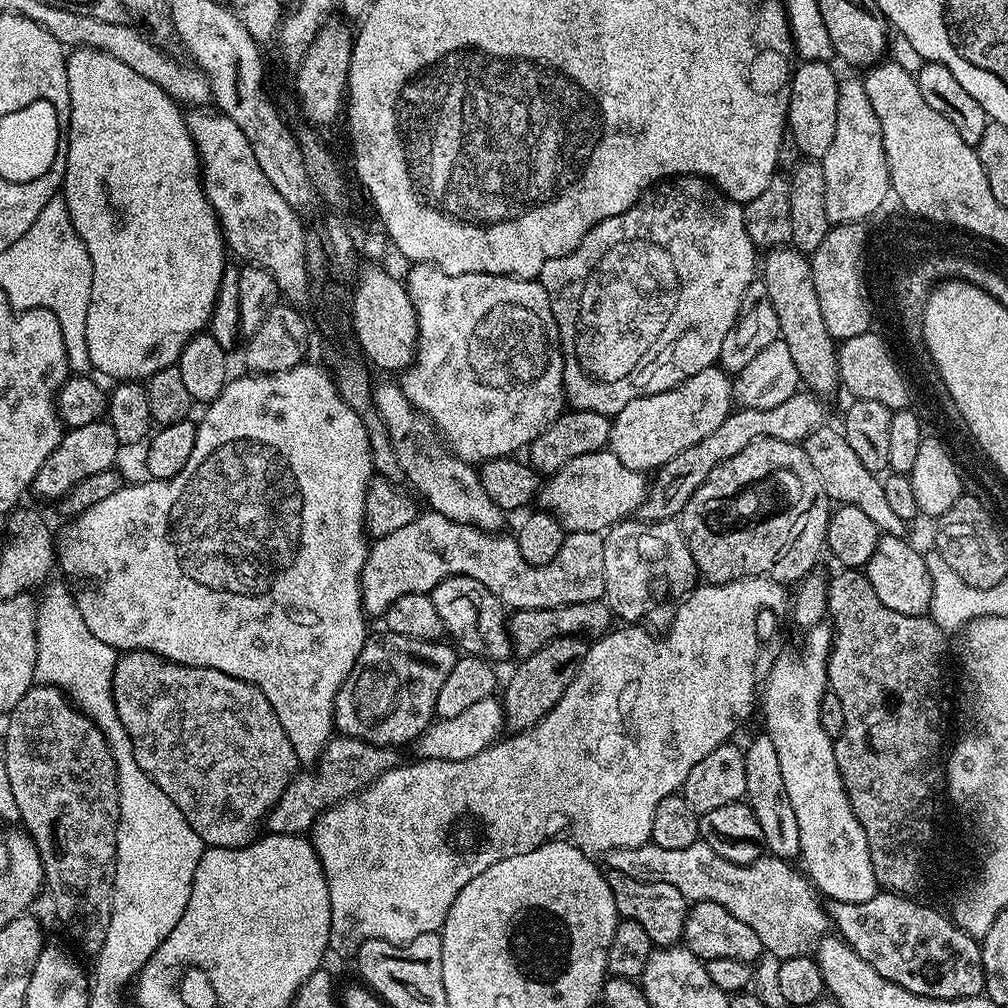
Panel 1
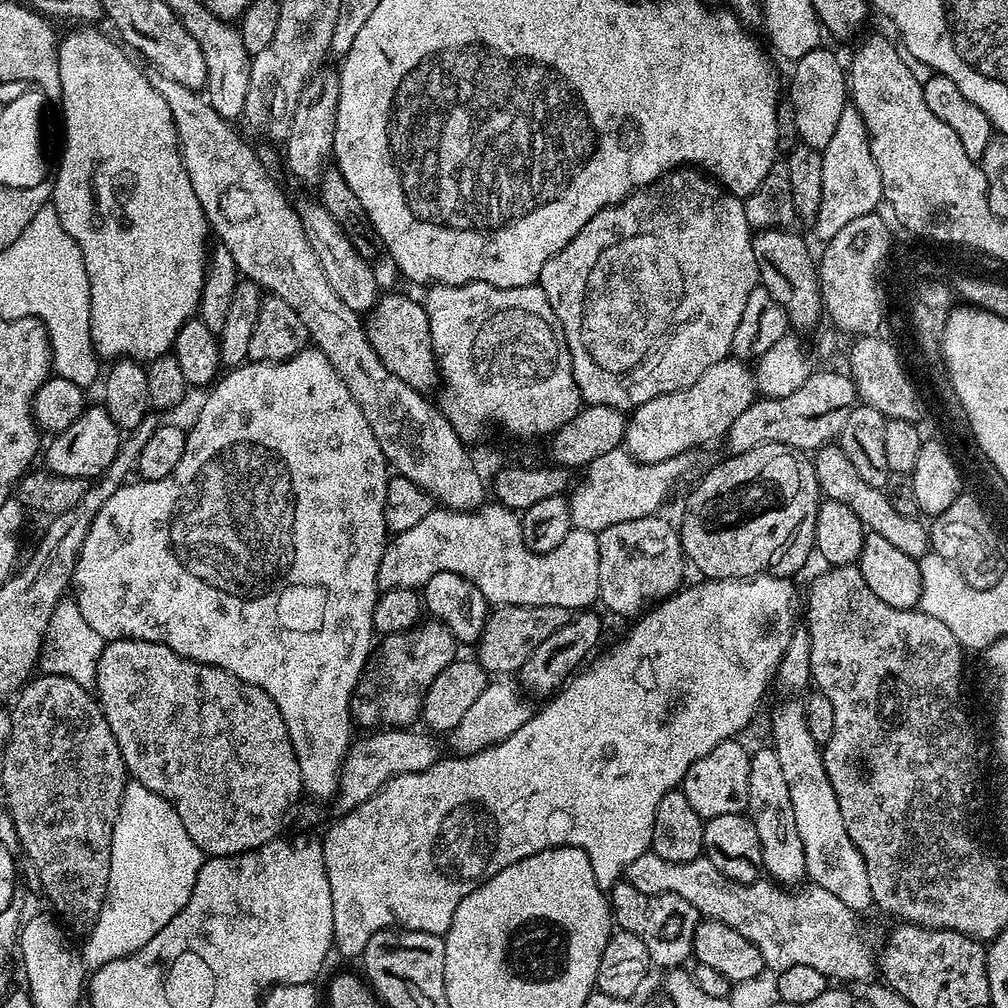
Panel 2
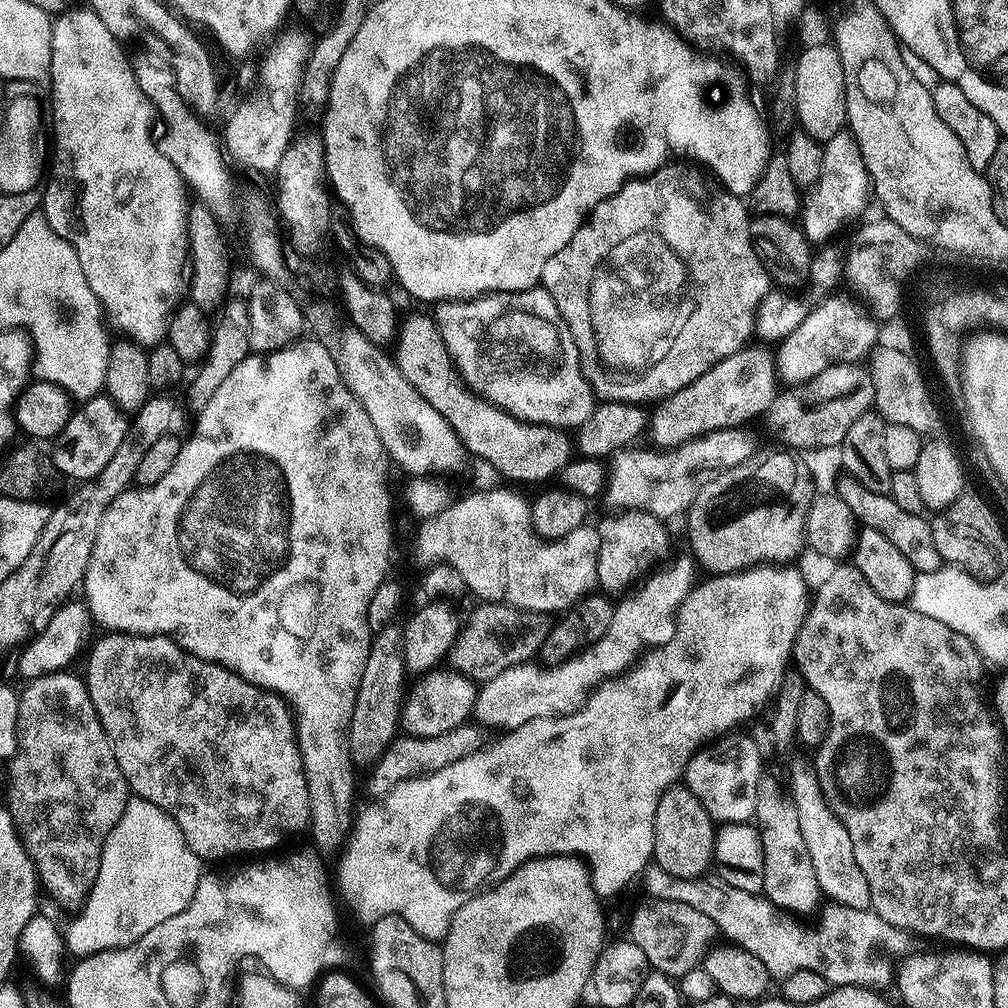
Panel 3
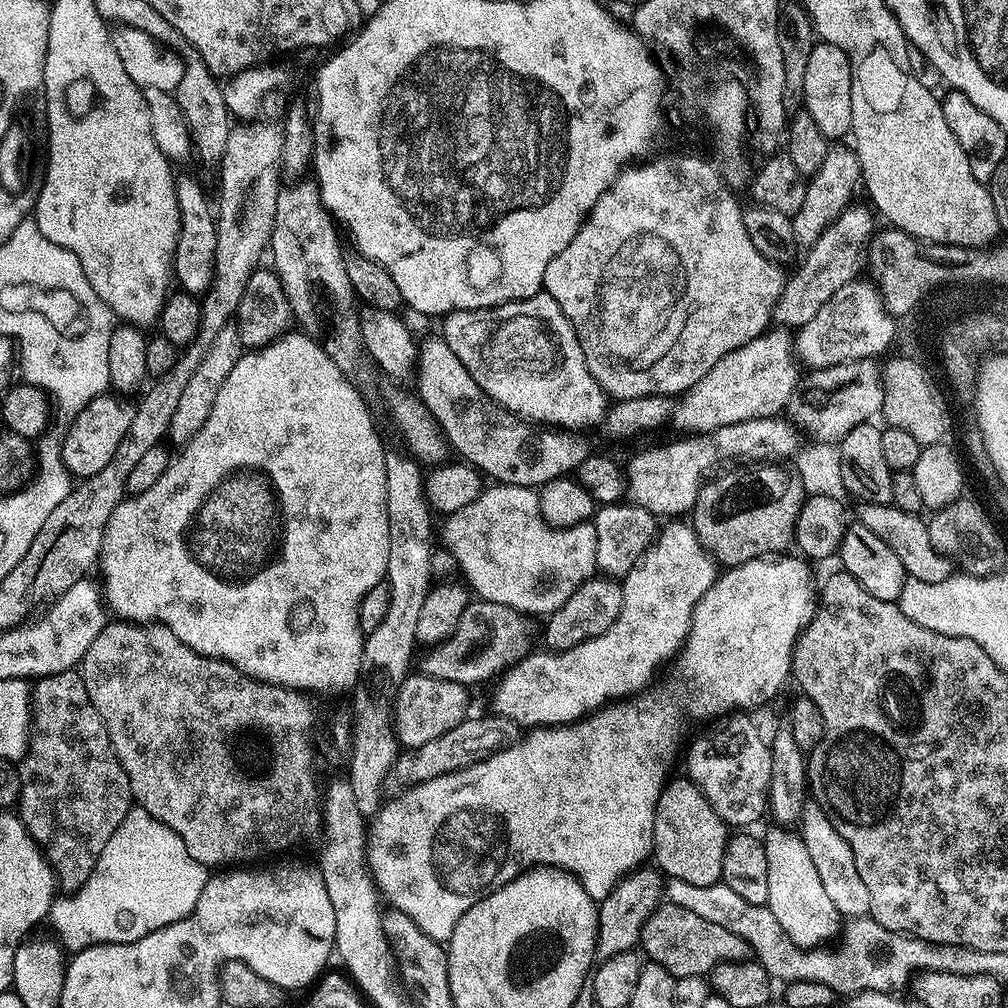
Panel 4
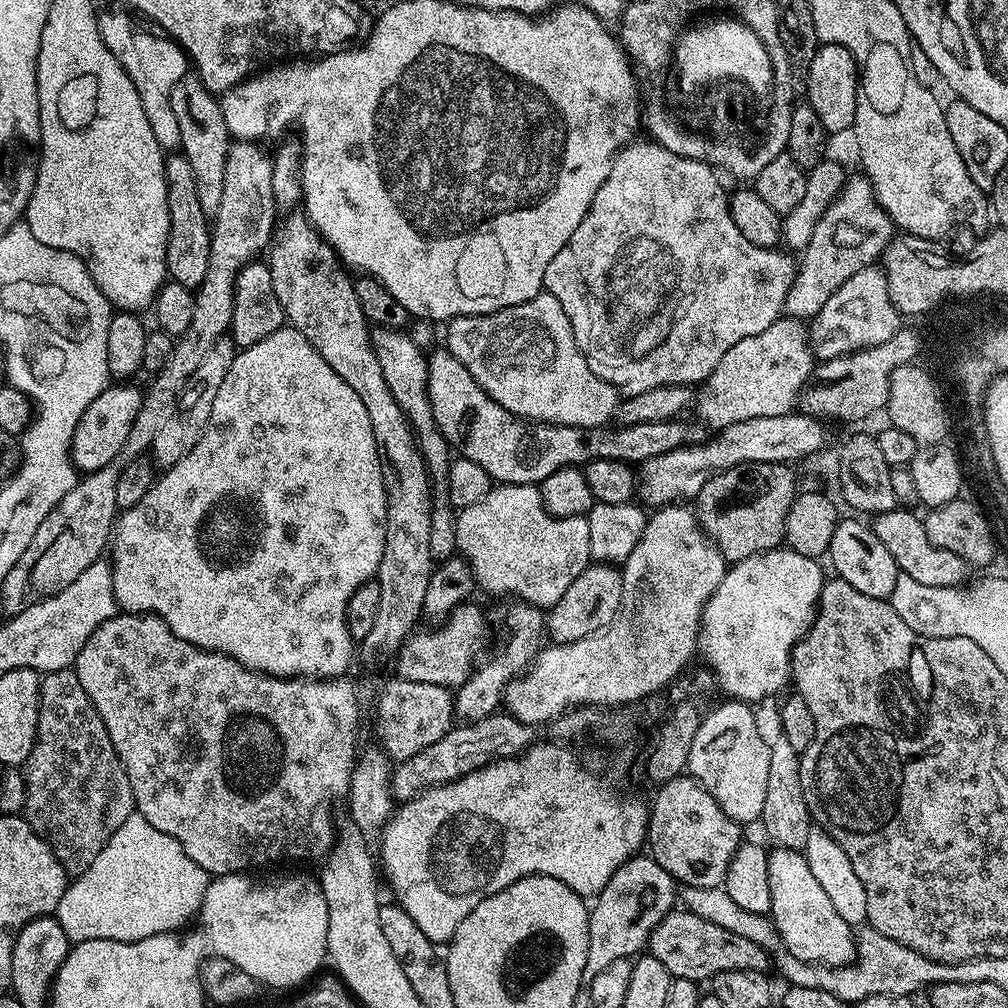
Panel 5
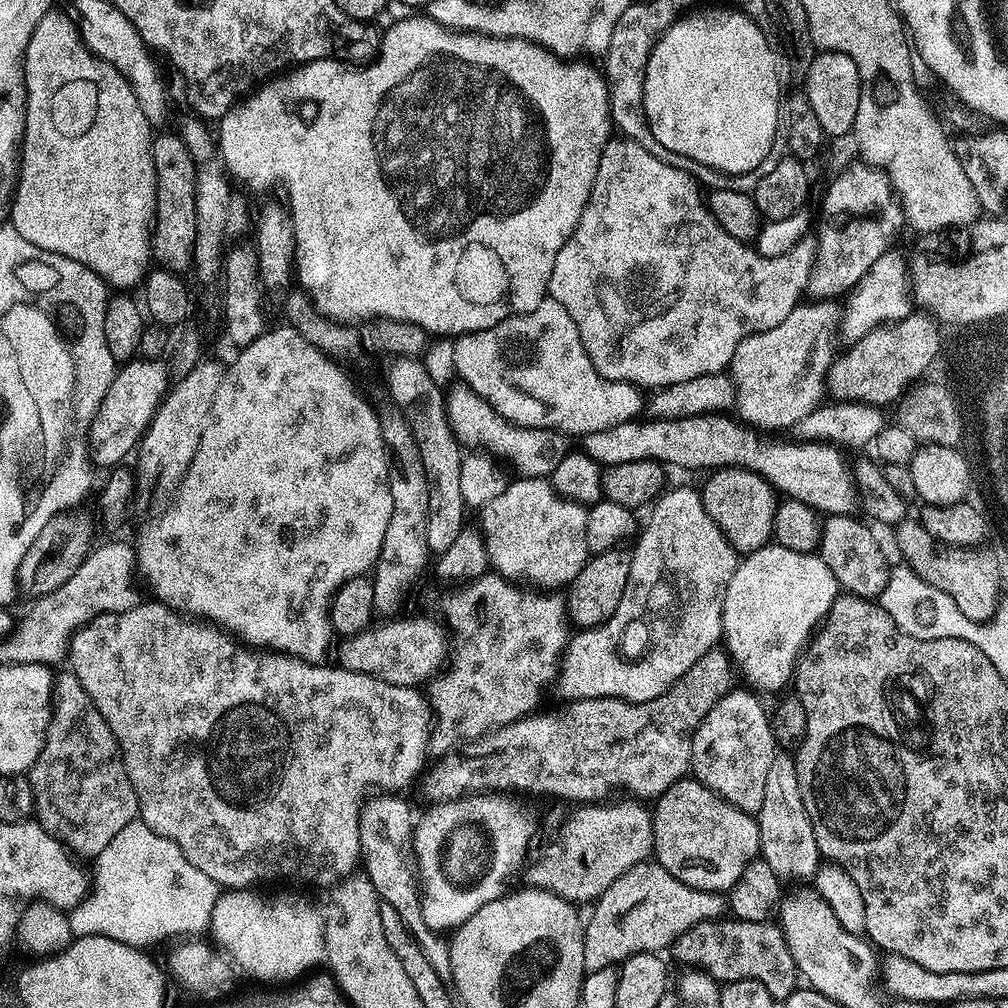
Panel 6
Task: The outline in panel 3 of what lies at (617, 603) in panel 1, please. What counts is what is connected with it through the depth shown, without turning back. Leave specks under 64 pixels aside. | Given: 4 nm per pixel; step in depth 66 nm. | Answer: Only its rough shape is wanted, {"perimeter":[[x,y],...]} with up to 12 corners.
{"perimeter":[[624,510],[595,525],[596,582],[624,594],[667,554],[661,517]]}

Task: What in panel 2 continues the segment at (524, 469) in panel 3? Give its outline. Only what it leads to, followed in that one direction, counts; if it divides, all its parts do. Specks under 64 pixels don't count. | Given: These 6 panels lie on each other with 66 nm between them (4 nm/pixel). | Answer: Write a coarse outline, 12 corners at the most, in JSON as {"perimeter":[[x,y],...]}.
{"perimeter":[[385,291],[367,313],[374,354],[425,394],[438,357],[419,299]]}

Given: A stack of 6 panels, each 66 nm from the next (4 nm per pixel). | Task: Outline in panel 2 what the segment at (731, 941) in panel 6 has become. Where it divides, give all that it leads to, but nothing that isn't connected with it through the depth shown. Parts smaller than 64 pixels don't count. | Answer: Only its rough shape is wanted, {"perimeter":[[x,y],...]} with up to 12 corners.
{"perimeter":[[610,889],[615,927],[657,969],[687,965],[702,917],[676,892]]}

